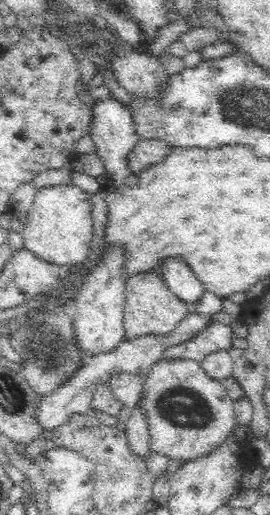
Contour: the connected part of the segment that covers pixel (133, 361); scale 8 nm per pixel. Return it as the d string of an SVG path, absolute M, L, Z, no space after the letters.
M190 312L170 332L143 334L129 341L124 340L111 351L99 352L95 354L96 356L91 356L90 353L84 354L82 359L85 361L85 366L80 370L76 370L76 374L72 374L70 380L64 382L58 390L54 390L48 396L40 398L33 412L35 425L44 431L52 430L66 424L72 413L89 412L92 393L97 384L102 381L108 382L113 374L124 371L146 375L149 369L164 357L164 352L168 348L178 346L196 336L196 333L205 327L208 319Z

